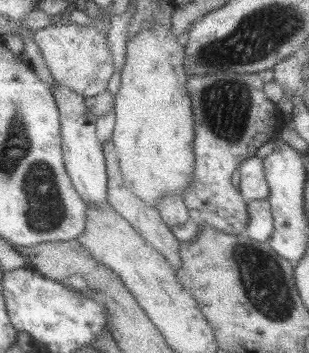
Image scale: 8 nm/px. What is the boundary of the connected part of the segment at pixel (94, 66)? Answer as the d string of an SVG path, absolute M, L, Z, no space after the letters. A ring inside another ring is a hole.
M52 23L34 32L34 42L42 51L52 78L58 85L66 85L85 98L94 97L107 90L115 67L106 45L106 35L100 33L94 25L74 23Z

